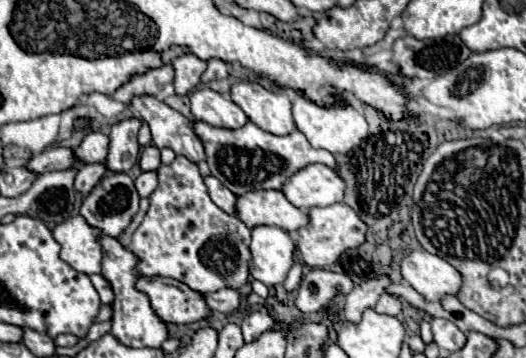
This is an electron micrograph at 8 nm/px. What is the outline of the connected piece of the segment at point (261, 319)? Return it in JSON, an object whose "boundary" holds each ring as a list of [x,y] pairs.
{"boundary":[[[259,310],[247,314],[245,320],[243,320],[243,324],[241,324],[241,330],[243,330],[243,338],[245,338],[245,342],[253,342],[257,336],[261,336],[261,332],[277,330],[277,328],[279,328],[277,322],[275,322],[271,316],[259,312]]]}

